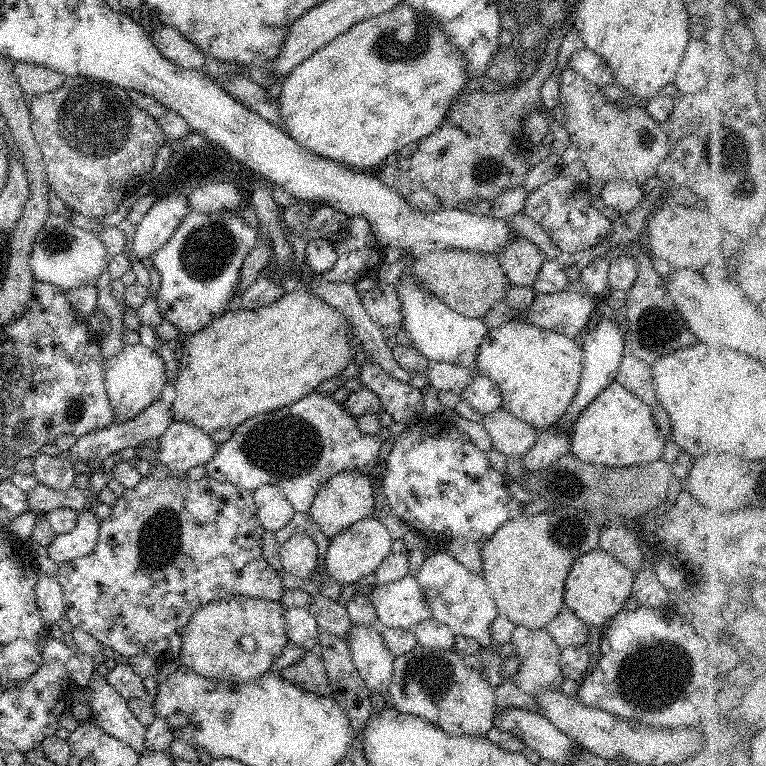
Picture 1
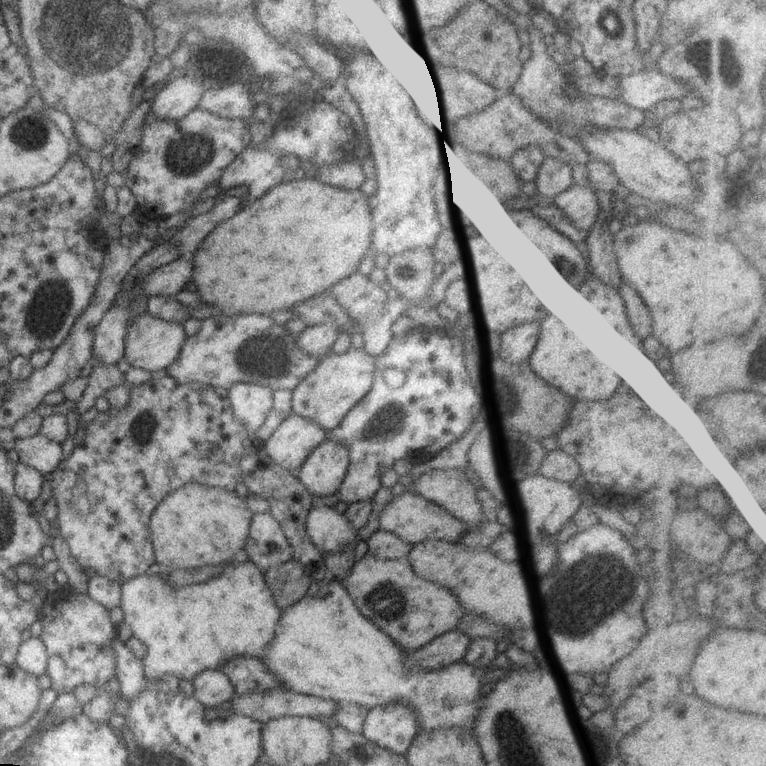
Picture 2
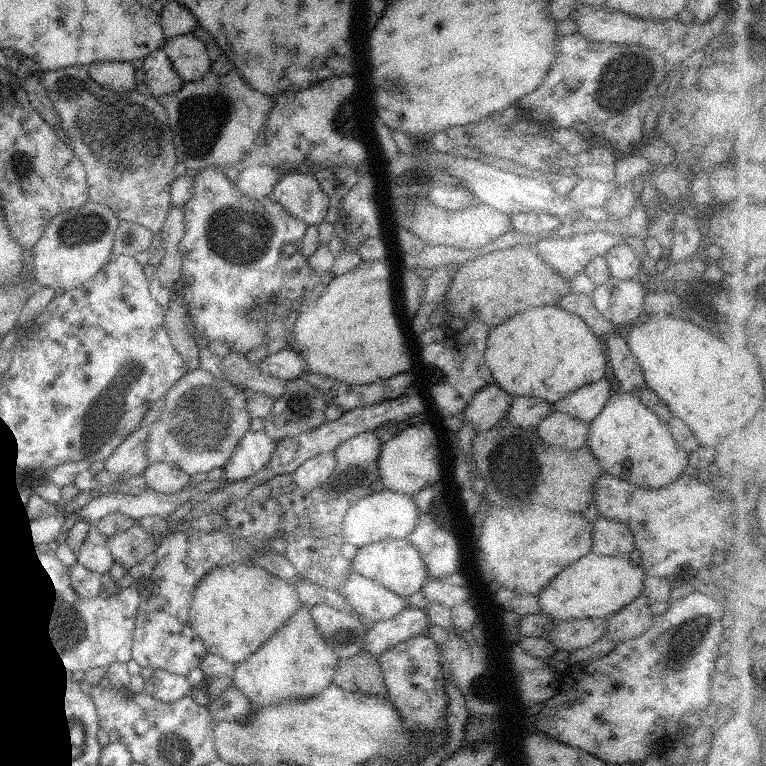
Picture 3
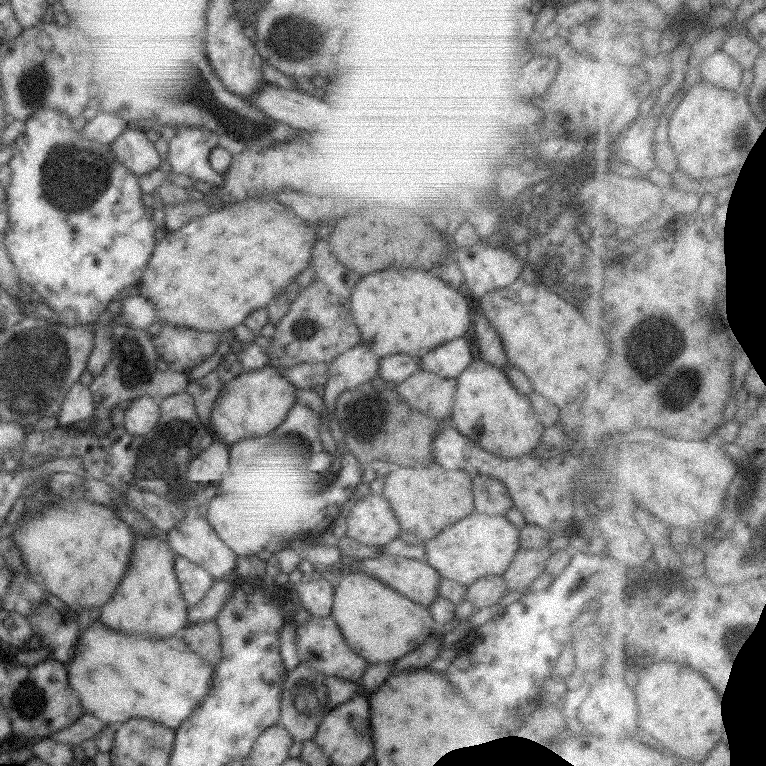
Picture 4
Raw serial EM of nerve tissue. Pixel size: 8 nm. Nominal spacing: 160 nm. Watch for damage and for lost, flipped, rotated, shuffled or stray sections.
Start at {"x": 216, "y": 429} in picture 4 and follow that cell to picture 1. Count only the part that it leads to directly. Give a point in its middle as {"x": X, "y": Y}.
{"x": 348, "y": 498}

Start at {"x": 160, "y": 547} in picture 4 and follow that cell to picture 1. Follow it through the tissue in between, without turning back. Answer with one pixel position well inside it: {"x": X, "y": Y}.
{"x": 274, "y": 727}

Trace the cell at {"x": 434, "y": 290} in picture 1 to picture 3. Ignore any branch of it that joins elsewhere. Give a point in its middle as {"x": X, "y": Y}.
{"x": 493, "y": 288}

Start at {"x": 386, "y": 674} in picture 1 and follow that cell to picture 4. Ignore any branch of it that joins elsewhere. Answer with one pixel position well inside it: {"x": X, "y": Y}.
{"x": 193, "y": 538}

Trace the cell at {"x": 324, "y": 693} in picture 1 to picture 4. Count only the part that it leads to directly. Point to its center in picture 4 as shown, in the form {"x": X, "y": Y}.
{"x": 204, "y": 639}

